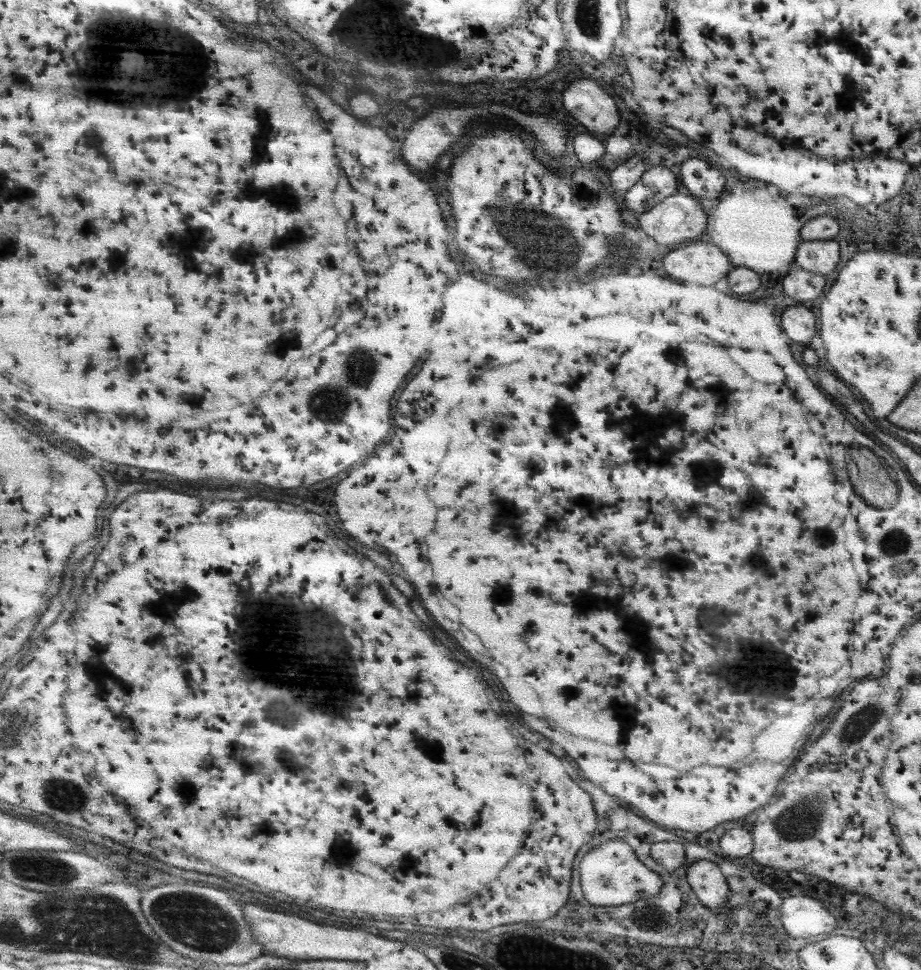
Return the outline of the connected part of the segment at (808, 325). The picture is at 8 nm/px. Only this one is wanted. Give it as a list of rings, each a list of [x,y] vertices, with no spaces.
[[[787,306],[781,314],[781,328],[793,340],[801,344],[809,344],[815,334],[813,314],[803,306]]]

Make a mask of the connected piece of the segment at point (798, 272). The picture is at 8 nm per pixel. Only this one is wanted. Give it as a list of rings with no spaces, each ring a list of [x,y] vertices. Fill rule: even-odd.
[[[792,264],[783,275],[783,292],[793,300],[813,300],[823,292],[825,278]]]

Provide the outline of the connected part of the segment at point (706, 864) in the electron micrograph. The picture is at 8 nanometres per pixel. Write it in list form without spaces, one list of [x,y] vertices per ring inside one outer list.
[[[697,860],[687,869],[687,878],[696,897],[713,913],[724,913],[725,900],[730,895],[726,880],[719,868],[709,860]]]

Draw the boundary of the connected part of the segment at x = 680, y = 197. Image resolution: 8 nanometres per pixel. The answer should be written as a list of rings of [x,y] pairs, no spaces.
[[[677,192],[637,218],[659,244],[679,244],[697,238],[706,227],[705,211],[685,192]]]

